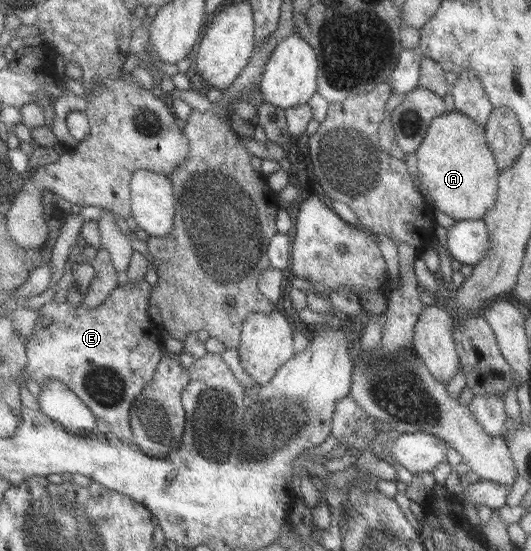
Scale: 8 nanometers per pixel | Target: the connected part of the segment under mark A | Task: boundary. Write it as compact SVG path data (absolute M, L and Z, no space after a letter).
M456 111L436 116L430 122L420 145L413 154L416 157L418 181L432 197L430 205L432 210L438 210L455 221L471 221L482 218L488 208L492 208L497 194L497 177L500 173L486 145L483 128L465 114Z

